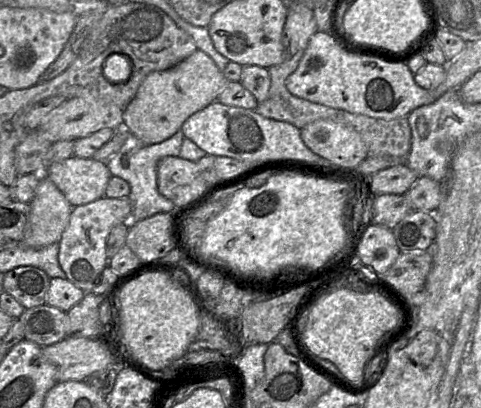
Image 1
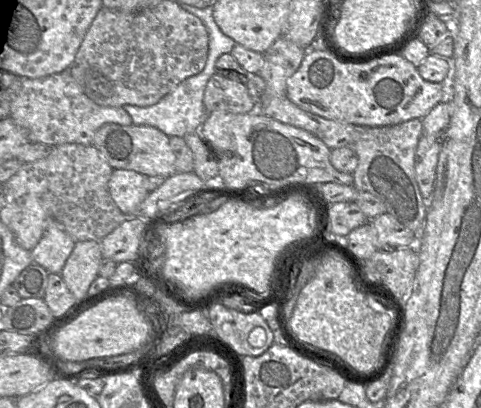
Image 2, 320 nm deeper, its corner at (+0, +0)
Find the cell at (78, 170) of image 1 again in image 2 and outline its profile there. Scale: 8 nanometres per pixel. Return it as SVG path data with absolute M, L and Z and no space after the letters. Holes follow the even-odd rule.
M114 169L108 188L110 195L118 208L127 217L136 216L138 206L148 196L144 180L148 176L132 170Z

